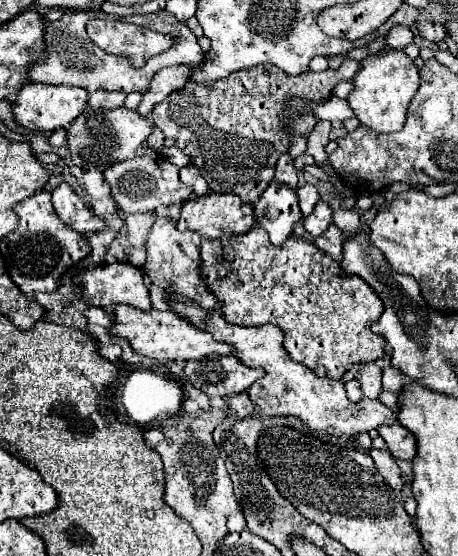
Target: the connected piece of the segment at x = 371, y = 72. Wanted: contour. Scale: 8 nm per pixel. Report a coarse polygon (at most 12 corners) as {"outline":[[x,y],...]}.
{"outline":[[404,50],[364,58],[348,104],[378,134],[404,128],[418,90]]}

